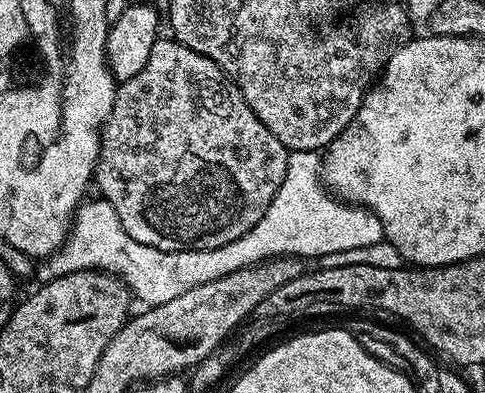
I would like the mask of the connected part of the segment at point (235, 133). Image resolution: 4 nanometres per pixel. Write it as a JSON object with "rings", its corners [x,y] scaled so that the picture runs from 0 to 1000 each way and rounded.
{"rings":[[[357,97],[326,99],[313,117],[313,137],[305,137],[305,158],[297,178],[289,178],[289,188],[272,198],[249,206],[237,221],[231,280],[216,316],[210,318],[206,344],[210,369],[202,384],[202,410],[194,425],[190,458],[198,478],[202,468],[204,483],[210,486],[204,489],[208,506],[221,509],[231,534],[247,545],[247,565],[256,585],[272,606],[280,606],[280,616],[297,616],[297,626],[322,626],[322,636],[340,641],[437,636],[445,626],[470,626],[470,616],[487,616],[487,606],[511,595],[511,585],[520,585],[520,575],[528,575],[528,565],[544,555],[544,534],[553,534],[569,483],[577,483],[577,463],[586,463],[598,399],[598,387],[581,369],[577,351],[569,351],[569,341],[561,341],[561,331],[553,331],[553,321],[544,321],[544,310],[528,300],[520,270],[511,270],[503,239],[495,239],[495,229],[474,206],[466,181],[445,168],[437,148],[421,148],[421,137],[404,137],[404,127],[379,117]]]}

